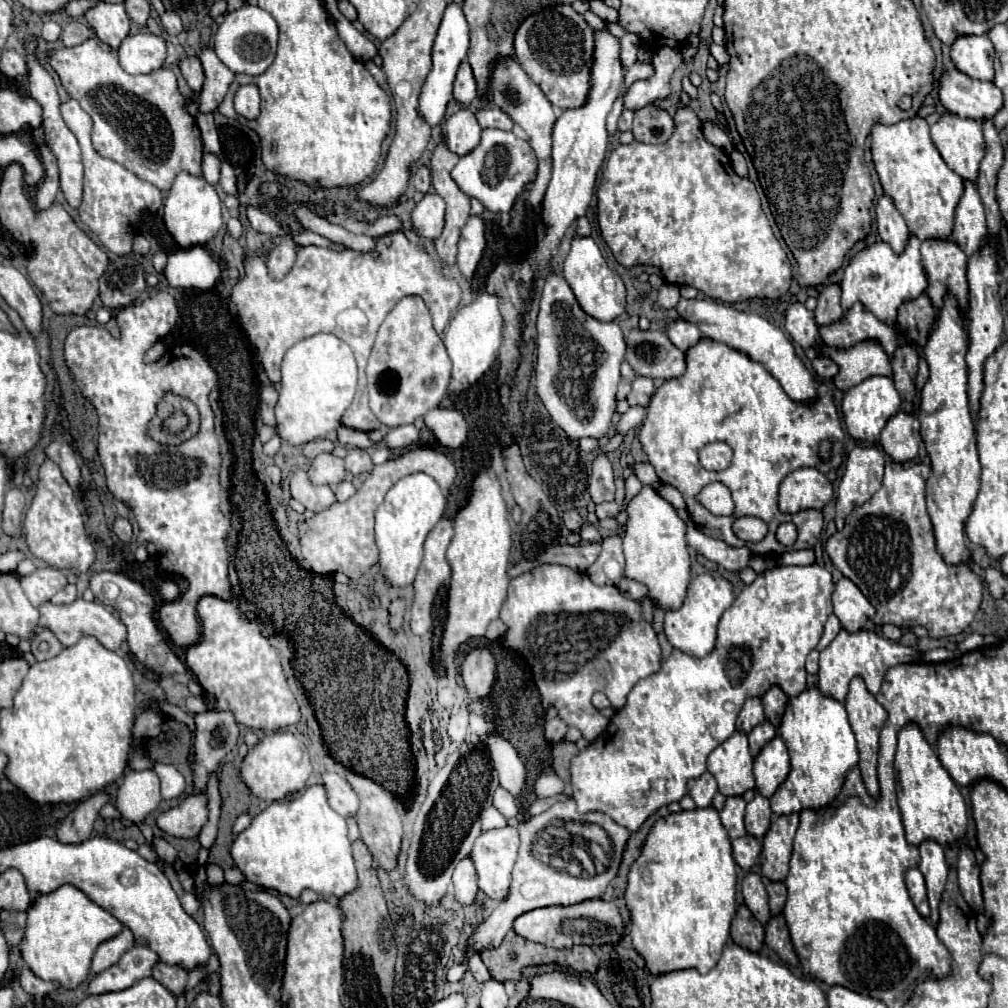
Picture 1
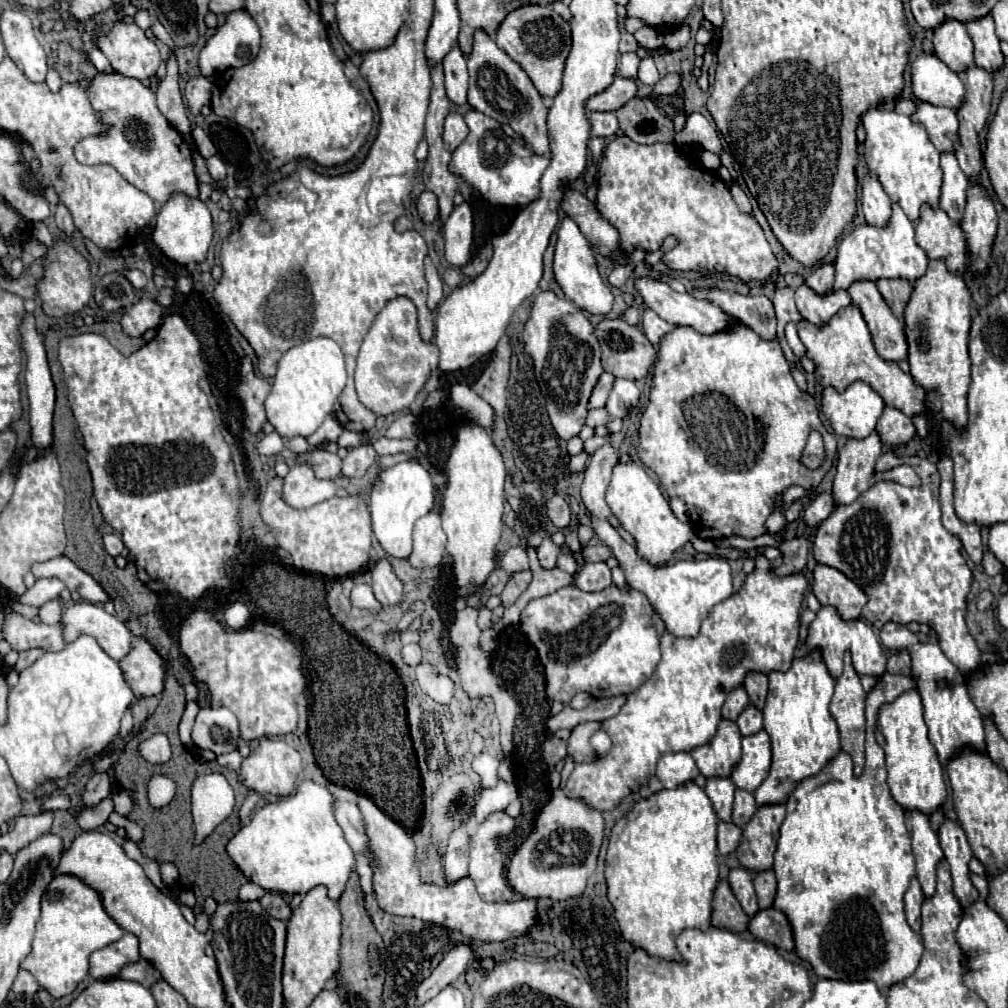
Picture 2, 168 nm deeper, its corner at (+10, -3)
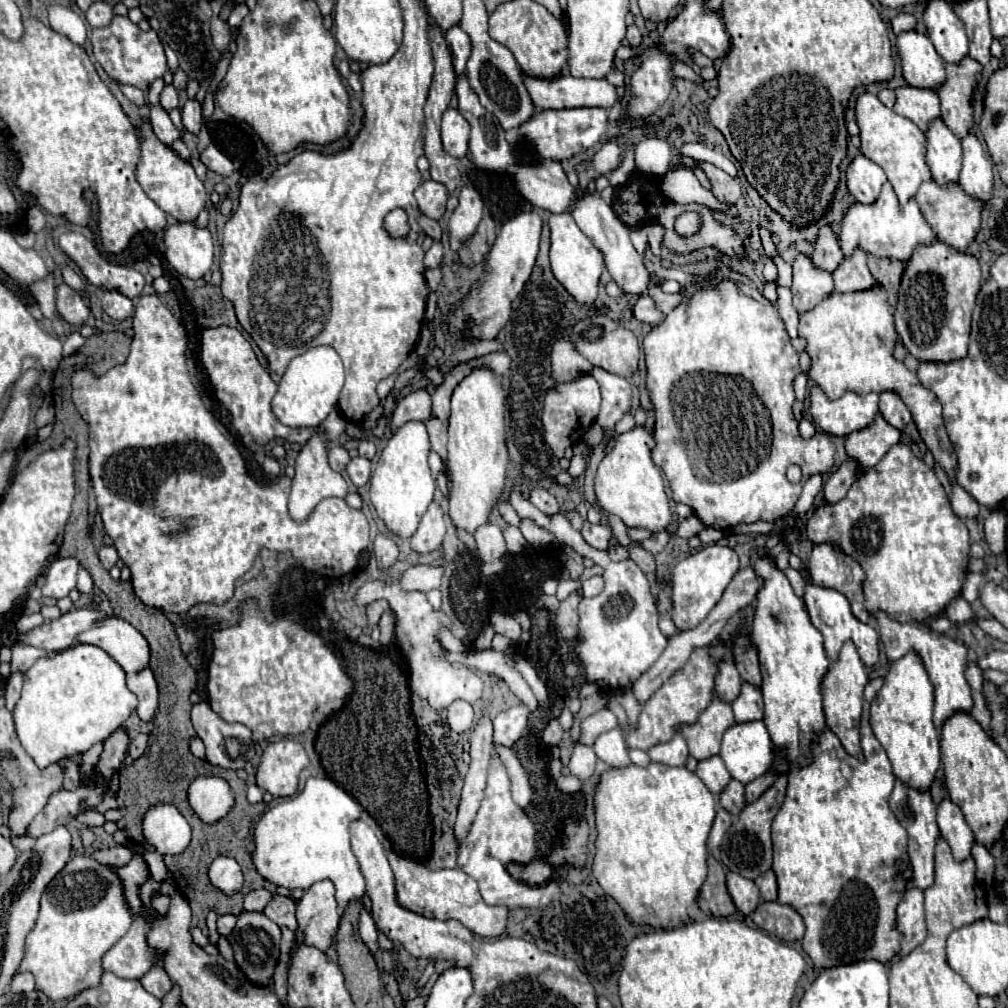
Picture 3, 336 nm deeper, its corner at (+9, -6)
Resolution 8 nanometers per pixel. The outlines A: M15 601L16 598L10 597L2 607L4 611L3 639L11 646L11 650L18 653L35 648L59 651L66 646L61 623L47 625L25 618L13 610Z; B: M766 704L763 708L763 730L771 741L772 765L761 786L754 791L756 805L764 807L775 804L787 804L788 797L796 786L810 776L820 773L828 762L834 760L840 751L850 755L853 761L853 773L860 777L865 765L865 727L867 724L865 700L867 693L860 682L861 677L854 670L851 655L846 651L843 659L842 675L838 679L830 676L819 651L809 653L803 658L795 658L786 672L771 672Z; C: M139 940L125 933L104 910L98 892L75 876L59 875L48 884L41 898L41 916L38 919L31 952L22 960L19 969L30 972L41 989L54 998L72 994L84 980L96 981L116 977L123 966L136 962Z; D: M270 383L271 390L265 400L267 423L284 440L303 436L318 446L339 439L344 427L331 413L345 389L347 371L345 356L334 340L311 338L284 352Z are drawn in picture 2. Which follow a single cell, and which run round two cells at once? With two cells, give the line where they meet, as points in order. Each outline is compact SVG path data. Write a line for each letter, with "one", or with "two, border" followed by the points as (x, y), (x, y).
A: one
B: two, border (835, 679), (829, 711), (837, 725), (841, 750)
C: two, border (125, 933), (114, 941), (99, 947), (88, 957), (87, 973), (89, 977)
D: two, border (331, 414), (328, 414), (315, 430), (306, 437)

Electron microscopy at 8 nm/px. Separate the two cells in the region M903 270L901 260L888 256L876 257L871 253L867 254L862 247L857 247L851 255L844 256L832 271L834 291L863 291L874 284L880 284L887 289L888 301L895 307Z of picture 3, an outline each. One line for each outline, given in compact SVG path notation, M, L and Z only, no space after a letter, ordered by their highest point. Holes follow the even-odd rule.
M857 247L851 255L844 256L841 263L832 271L834 291L863 291L876 284L868 269L867 255L862 247Z
M869 253L867 255L867 265L876 284L880 284L887 289L888 301L891 306L895 307L898 288L900 287L901 276L904 270L903 262L898 259L888 258L888 256L876 257Z

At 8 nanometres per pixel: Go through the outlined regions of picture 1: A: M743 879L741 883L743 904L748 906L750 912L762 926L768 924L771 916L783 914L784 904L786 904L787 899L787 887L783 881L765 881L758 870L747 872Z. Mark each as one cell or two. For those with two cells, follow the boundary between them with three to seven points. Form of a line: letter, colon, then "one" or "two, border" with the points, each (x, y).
A: two, border (766, 881), (764, 887), (768, 898), (768, 910), (771, 915)

